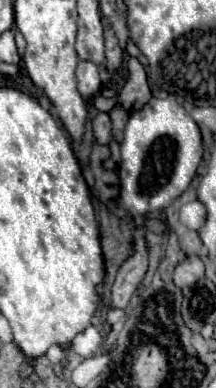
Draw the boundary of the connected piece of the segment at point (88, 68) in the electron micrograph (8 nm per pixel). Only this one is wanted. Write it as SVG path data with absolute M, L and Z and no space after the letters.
M88 60L78 62L76 78L78 78L78 90L80 90L82 98L86 98L86 100L96 96L96 92L100 92L100 88L102 88L100 68L94 62L88 62Z

